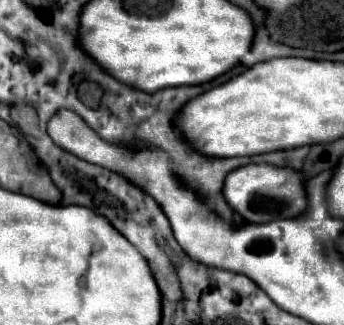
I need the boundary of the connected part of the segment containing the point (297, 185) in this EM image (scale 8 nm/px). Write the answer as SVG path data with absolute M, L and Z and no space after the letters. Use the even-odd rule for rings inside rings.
M250 163L232 171L224 181L224 197L250 223L290 219L308 209L304 175L290 167L276 167L272 163Z

